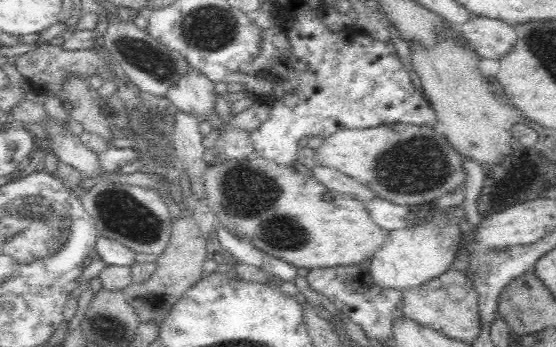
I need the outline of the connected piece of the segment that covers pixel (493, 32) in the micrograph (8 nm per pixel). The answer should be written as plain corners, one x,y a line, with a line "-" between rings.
475,16
458,26
481,58
499,60
517,36
512,25
499,19

